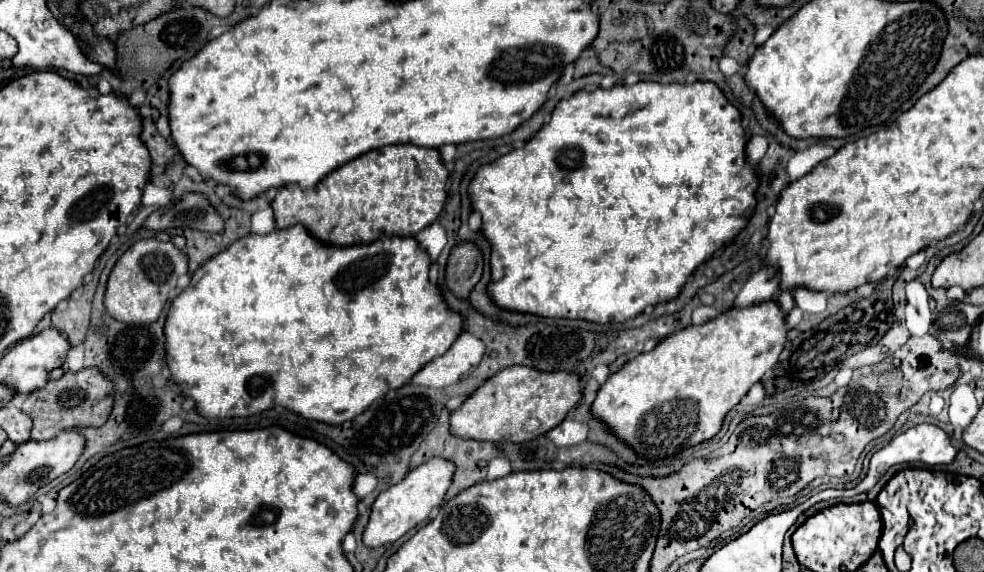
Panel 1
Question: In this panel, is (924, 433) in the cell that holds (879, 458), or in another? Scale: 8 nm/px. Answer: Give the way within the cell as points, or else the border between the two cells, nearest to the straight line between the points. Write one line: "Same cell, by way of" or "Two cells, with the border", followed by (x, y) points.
Same cell, by way of (901, 445)

